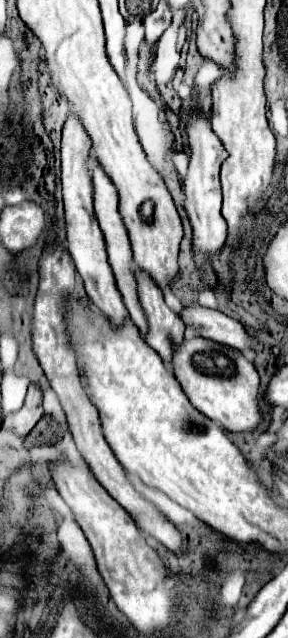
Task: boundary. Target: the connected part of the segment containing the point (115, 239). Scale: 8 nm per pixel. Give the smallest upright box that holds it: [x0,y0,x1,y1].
[93,163,149,337]

